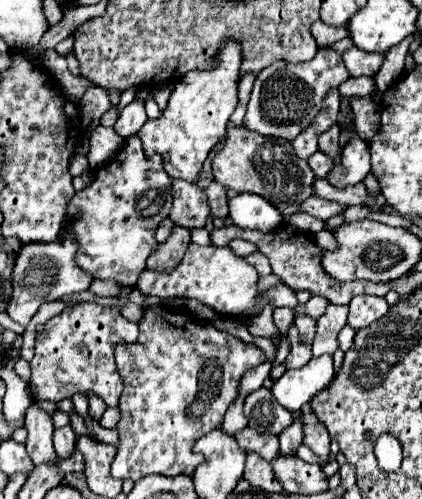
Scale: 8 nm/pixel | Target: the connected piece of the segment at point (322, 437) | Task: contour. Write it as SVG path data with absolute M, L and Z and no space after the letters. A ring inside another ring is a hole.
M312 410L304 412L302 418L304 418L304 444L314 454L318 454L322 460L328 460L328 454L330 454L330 436L328 436L326 426L318 422L318 418L316 418L316 414Z

